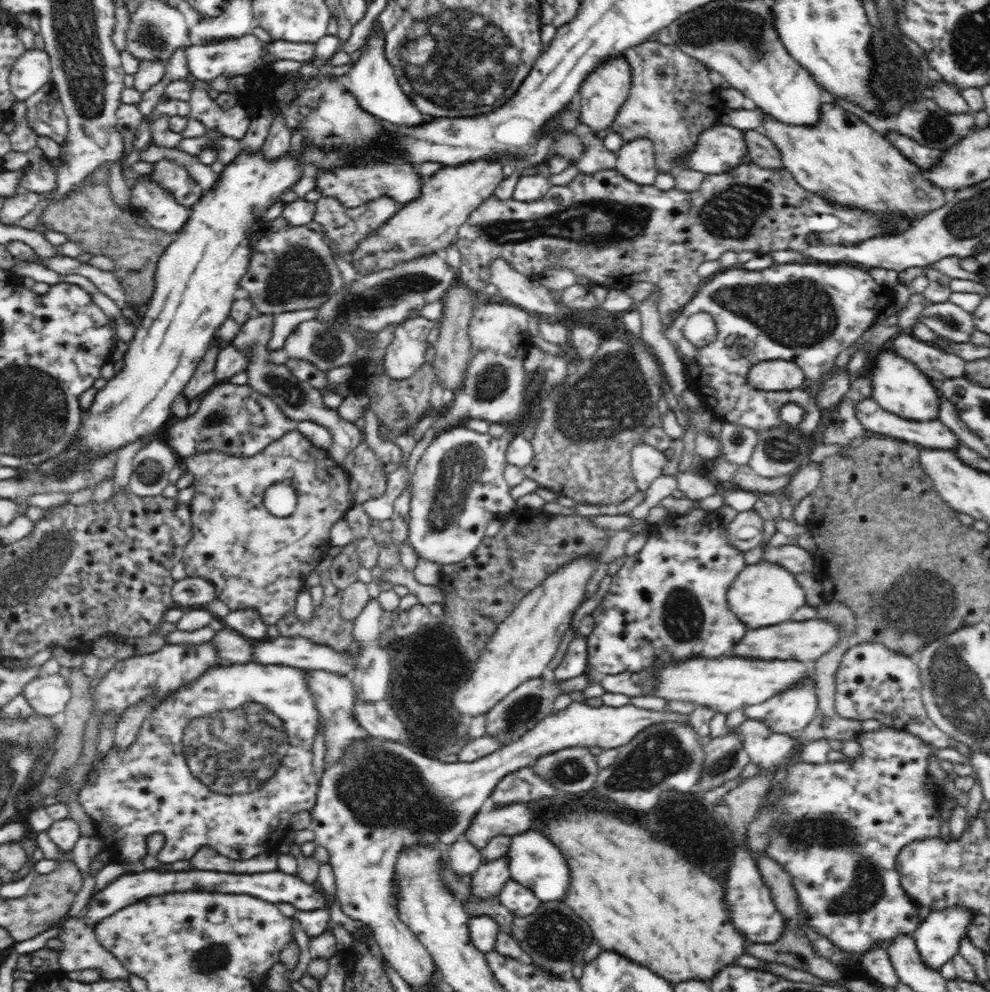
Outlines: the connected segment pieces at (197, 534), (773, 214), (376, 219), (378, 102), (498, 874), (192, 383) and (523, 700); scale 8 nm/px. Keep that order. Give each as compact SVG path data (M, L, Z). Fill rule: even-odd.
M290 431L284 434L282 438L274 440L272 444L268 444L260 454L252 456L251 458L230 456L217 450L210 450L210 452L200 452L200 454L194 454L189 456L183 463L185 471L192 474L194 477L194 498L192 498L190 506L191 520L192 520L192 540L188 542L181 562L184 563L187 576L196 576L198 578L204 578L210 581L215 588L215 596L222 601L230 609L231 612L236 610L254 609L267 625L275 624L278 621L282 621L287 615L290 615L296 607L296 601L300 588L305 584L306 578L314 572L316 566L320 564L322 558L329 553L329 549L332 547L330 539L330 530L340 520L345 520L345 515L353 508L353 505L357 503L356 498L358 492L354 491L355 486L351 481L349 474L340 466L340 459L333 457L325 449L317 447L310 439L306 438L300 431ZM286 482L290 486L296 489L296 495L298 495L298 508L291 516L280 518L269 514L269 511L264 505L264 494L266 490L274 484Z
M742 162L738 164L736 168L730 168L730 170L726 170L726 172L705 175L705 179L702 181L700 188L694 192L684 192L677 188L660 190L653 184L650 186L636 184L624 178L620 172L614 169L600 170L600 172L594 172L594 174L582 174L579 172L575 179L565 186L556 186L552 184L550 190L548 190L542 198L535 201L520 202L514 198L502 200L492 196L488 198L488 200L484 200L475 211L472 211L472 214L470 214L466 222L458 228L458 234L454 243L461 254L461 262L458 269L459 282L465 284L465 286L473 290L473 292L476 292L479 297L484 295L484 288L491 283L490 266L491 263L497 259L506 261L506 263L512 265L512 268L520 271L520 274L529 277L531 280L534 279L534 276L538 276L544 268L556 267L558 265L558 267L568 268L576 276L586 276L588 280L591 280L592 284L604 286L604 288L607 289L624 289L634 281L646 281L658 286L660 288L661 298L657 304L657 309L659 310L660 320L665 330L674 320L676 312L682 310L682 308L696 296L698 289L703 283L704 279L697 275L696 269L704 262L719 260L722 254L727 250L732 250L732 252L737 253L742 252L742 250L750 250L750 252L755 252L758 255L768 255L768 252L776 252L776 250L788 250L800 253L808 246L808 240L811 237L816 238L819 244L829 244L830 246L832 246L832 244L856 246L856 244L860 244L860 242L864 242L864 240L868 240L868 238L874 238L876 236L881 236L881 234L885 234L885 230L890 225L896 225L896 227L900 227L900 230L904 230L904 228L906 228L905 224L908 221L910 220L896 218L896 220L892 220L892 222L887 222L885 216L879 218L879 216L875 216L875 214L869 214L867 210L848 208L847 206L840 206L839 204L828 202L821 196L804 190L786 168L775 170L774 168L762 168L754 162L750 165Z
M322 195L322 197L315 202L313 220L324 226L324 231L322 232L323 237L327 241L331 240L332 242L336 242L338 252L352 264L353 260L350 254L358 248L358 244L360 244L366 236L374 234L386 220L390 220L390 216L394 216L398 208L399 204L390 200L387 196L382 196L382 198L378 198L378 200L370 200L370 202L362 204L362 206L356 206L356 208L348 208L339 200L331 196Z
M370 30L366 37L366 44L361 50L360 58L352 64L347 75L350 78L349 91L357 98L365 112L370 112L371 116L392 122L392 124L400 124L400 126L418 126L418 124L424 124L426 120L430 122L432 118L424 118L418 112L418 108L410 102L410 98L398 88L398 79L394 76L394 69L385 54L384 35L378 35Z
M505 857L485 862L472 874L472 896L490 898L498 895L510 879Z
M216 340L212 341L209 349L196 367L191 380L188 381L186 388L182 390L182 395L185 396L188 402L196 398L200 399L218 383L216 373L214 373L218 350L220 350L220 346L216 344Z
M584 674L563 681L553 680L547 675L543 679L542 677L534 677L522 682L518 688L510 692L506 698L500 700L490 712L487 712L486 724L488 724L488 728L486 733L495 736L500 743L500 747L510 746L510 744L518 742L528 730L532 730L540 720L550 716L553 710L552 704L554 704L558 694L572 696L572 692L576 692L576 690L580 692L586 690L586 684L588 684L588 677L584 677Z

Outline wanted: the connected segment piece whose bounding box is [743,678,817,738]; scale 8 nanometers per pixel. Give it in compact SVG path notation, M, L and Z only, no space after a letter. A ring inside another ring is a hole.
M812 678L774 694L762 704L745 706L748 719L763 722L771 732L796 738L816 716L817 694Z

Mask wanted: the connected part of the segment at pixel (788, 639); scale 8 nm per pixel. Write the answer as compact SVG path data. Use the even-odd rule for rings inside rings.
M809 619L806 621L780 622L774 626L748 629L744 638L728 652L729 656L740 658L759 658L760 660L797 660L812 663L826 654L839 641L837 624L827 620Z

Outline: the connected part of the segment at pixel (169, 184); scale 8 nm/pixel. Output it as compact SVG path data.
M164 158L160 162L154 162L153 168L155 171L146 175L160 187L168 189L182 206L190 209L202 198L203 188L177 162Z

